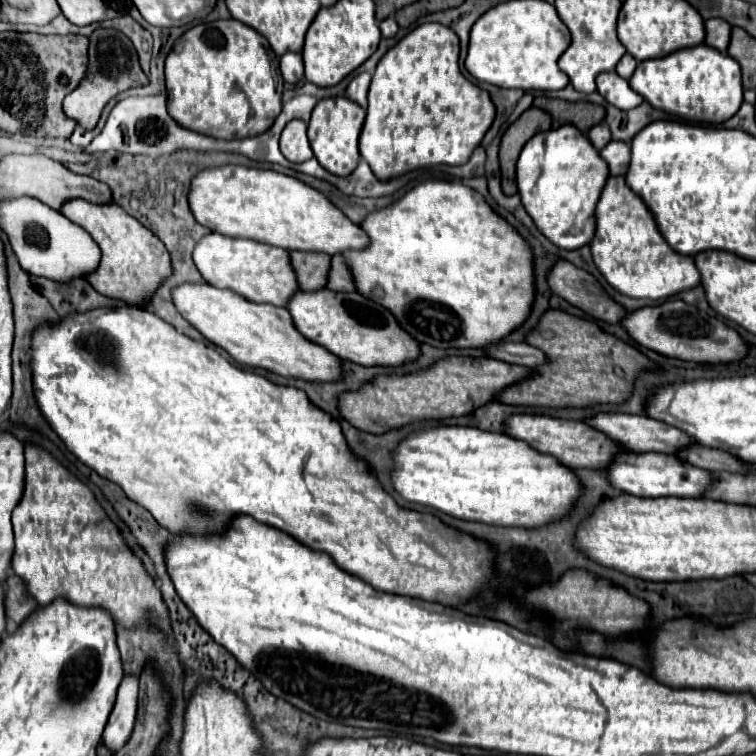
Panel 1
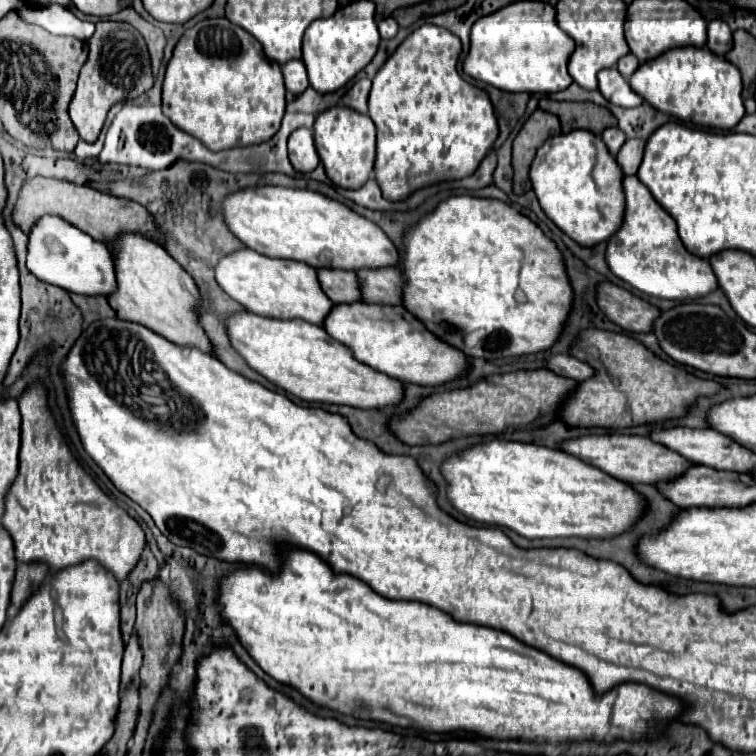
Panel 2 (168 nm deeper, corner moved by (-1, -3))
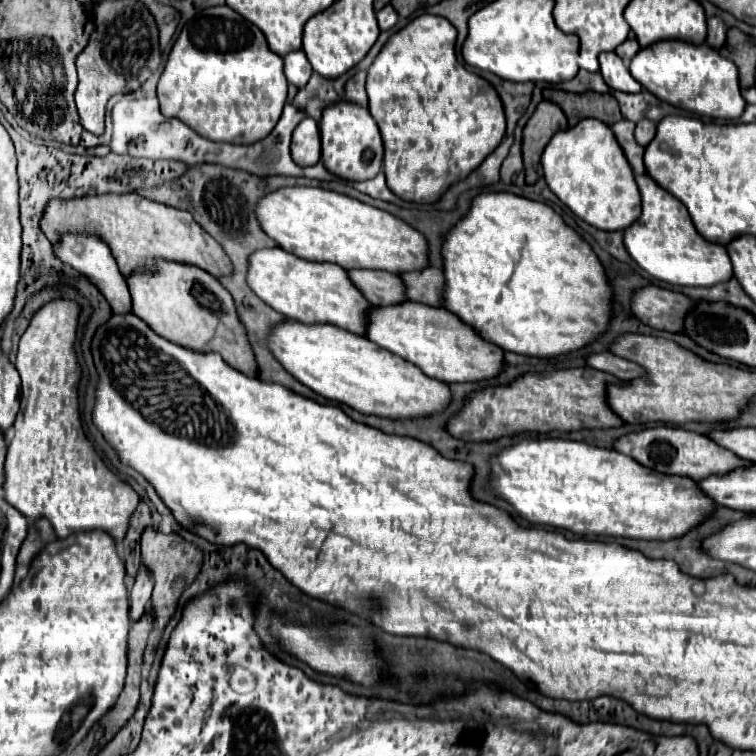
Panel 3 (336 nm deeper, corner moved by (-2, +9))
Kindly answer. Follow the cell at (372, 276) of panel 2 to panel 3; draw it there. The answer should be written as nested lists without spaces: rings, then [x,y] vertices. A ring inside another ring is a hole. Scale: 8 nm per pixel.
[[[427,268],[423,272],[403,274],[407,286],[407,296],[413,302],[443,306],[443,272],[437,268]]]

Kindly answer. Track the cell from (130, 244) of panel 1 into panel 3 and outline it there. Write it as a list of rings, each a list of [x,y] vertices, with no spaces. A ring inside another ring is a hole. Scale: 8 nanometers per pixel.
[[[157,260],[155,274],[135,272],[127,284],[135,316],[147,322],[155,334],[193,352],[215,352],[231,368],[249,378],[257,378],[257,360],[245,334],[245,326],[237,316],[233,296],[219,284],[217,278],[195,266]]]

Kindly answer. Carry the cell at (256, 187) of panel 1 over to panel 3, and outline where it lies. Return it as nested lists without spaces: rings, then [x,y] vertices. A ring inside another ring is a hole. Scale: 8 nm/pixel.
[[[281,188],[257,204],[261,228],[283,250],[311,262],[333,262],[345,270],[367,268],[393,274],[423,270],[429,264],[427,238],[401,218],[323,188]]]

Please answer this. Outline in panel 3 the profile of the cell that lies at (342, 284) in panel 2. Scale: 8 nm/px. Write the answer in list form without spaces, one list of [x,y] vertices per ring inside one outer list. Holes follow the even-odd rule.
[[[349,270],[349,276],[353,284],[365,294],[365,298],[375,306],[407,302],[405,284],[399,274],[383,270]]]

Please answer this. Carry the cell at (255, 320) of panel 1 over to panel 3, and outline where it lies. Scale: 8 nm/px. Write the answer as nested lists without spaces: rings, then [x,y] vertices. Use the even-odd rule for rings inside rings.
[[[295,320],[281,322],[269,338],[273,356],[283,368],[313,392],[351,406],[361,414],[389,420],[425,418],[443,412],[453,394],[447,384],[425,376],[407,360],[391,356],[391,352],[371,344],[363,336],[355,336],[331,324],[301,324]]]

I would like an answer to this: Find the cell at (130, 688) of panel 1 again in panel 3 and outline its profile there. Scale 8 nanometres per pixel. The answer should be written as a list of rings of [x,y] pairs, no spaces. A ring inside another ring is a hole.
[[[139,566],[139,572],[135,576],[135,584],[129,593],[129,614],[131,614],[131,622],[135,624],[143,614],[147,614],[147,606],[149,606],[149,596],[152,595],[154,586],[151,570],[147,570],[147,566]]]

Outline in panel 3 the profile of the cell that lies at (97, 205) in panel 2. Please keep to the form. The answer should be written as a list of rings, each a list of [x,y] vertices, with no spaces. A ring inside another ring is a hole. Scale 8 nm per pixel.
[[[105,194],[67,202],[51,200],[41,220],[41,230],[51,244],[57,244],[63,232],[97,236],[109,246],[111,256],[115,258],[125,280],[127,276],[131,276],[131,272],[137,270],[155,272],[157,260],[197,266],[215,278],[231,276],[233,272],[231,260],[227,260],[223,248],[217,244],[217,240],[211,238],[211,234],[203,232],[203,228],[193,220],[189,212],[147,200],[139,194]]]

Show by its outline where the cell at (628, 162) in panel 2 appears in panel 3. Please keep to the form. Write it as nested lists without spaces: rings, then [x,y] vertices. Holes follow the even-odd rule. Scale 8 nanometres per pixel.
[[[643,118],[643,120],[639,120],[639,122],[637,122],[637,128],[635,128],[635,140],[637,140],[639,144],[647,146],[647,144],[653,140],[655,130],[657,130],[657,124],[655,124],[653,120]]]

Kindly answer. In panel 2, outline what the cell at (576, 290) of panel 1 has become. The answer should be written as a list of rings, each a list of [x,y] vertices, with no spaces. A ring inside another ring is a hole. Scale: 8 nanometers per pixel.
[[[610,282],[596,286],[596,304],[606,318],[626,332],[652,332],[652,322],[660,314],[658,308]]]

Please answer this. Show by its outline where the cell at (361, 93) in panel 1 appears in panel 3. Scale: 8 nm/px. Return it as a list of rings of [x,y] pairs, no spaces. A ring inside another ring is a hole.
[[[357,72],[353,78],[345,84],[345,100],[355,102],[363,108],[367,108],[367,92],[365,92],[365,72]]]

